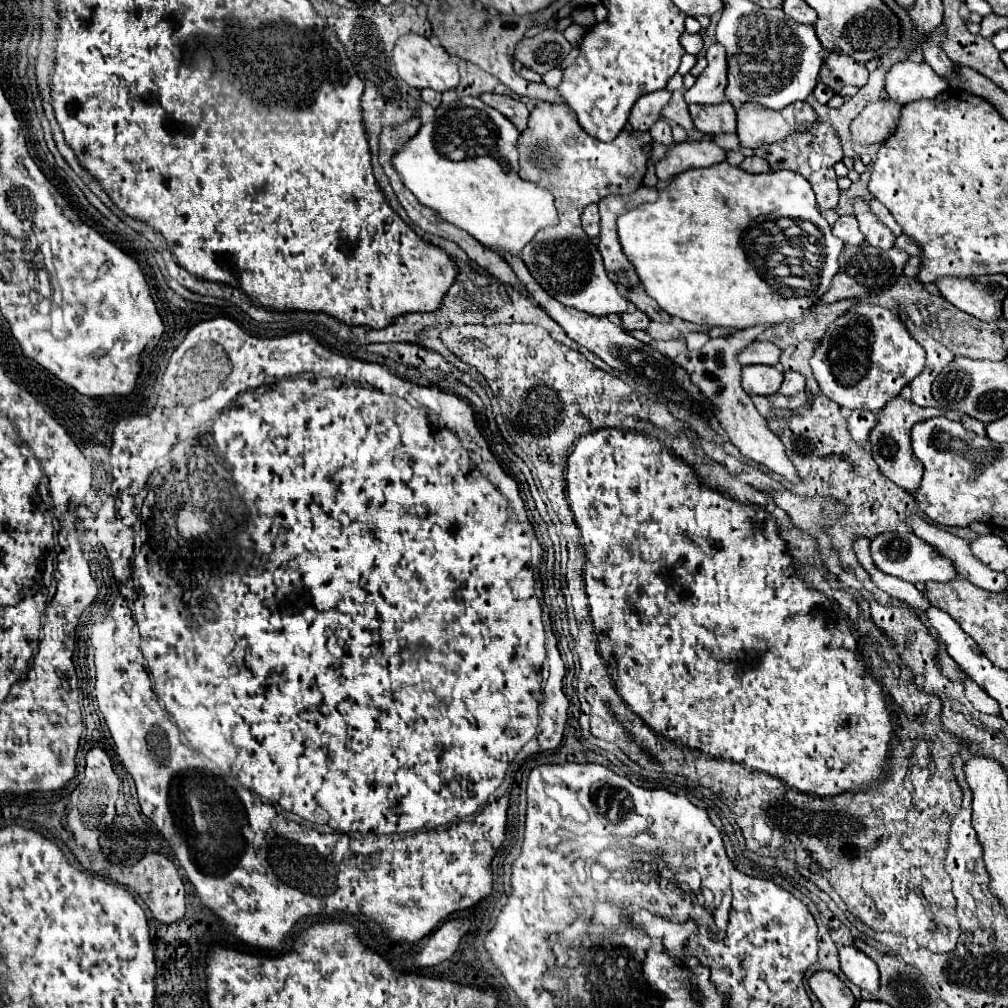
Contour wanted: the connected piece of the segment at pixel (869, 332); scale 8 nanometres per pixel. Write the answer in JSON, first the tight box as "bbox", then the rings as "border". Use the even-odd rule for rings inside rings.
{"bbox":[811,304,925,412],"border":[[[857,304],[839,316],[813,354],[811,368],[827,398],[843,408],[879,412],[923,368],[925,350],[911,338],[903,320],[887,308]]]}

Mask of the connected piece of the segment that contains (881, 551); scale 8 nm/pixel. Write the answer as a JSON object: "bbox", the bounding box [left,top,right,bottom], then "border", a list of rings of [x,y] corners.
{"bbox":[871,532,957,582],"border":[[[887,532],[871,540],[871,554],[875,560],[875,566],[891,576],[897,576],[905,582],[949,582],[957,578],[957,570],[953,566],[953,560],[939,554],[937,548],[931,544],[919,540],[915,534],[903,534],[903,532]]]}

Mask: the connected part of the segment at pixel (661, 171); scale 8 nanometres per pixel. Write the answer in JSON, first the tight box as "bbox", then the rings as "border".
{"bbox":[657,140,727,180],"border":[[[713,140],[673,144],[673,146],[669,146],[667,156],[657,164],[657,178],[667,180],[689,168],[719,164],[725,160],[725,154],[727,152]]]}

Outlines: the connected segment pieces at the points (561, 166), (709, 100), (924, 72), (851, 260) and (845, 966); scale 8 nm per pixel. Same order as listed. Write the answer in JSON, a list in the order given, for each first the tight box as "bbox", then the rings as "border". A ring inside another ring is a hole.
[{"bbox":[517,102,651,316],"border":[[[539,102],[529,114],[529,124],[517,140],[519,176],[553,194],[559,222],[533,236],[523,248],[523,262],[545,292],[561,304],[603,316],[627,310],[625,296],[607,278],[601,254],[581,226],[581,212],[589,202],[599,202],[609,194],[633,194],[643,184],[647,172],[643,146],[649,142],[651,134],[637,130],[631,134],[621,130],[615,140],[601,142],[579,126],[575,112],[567,104]]]},{"bbox":[685,42,727,104],"border":[[[719,42],[707,48],[707,68],[697,76],[695,84],[685,92],[687,104],[721,104],[727,86],[727,58]]]},{"bbox":[885,60,947,104],"border":[[[903,60],[887,72],[885,90],[897,104],[909,104],[919,98],[935,98],[947,90],[947,82],[937,76],[927,62]]]},{"bbox":[821,246,909,302],"border":[[[845,246],[841,256],[839,256],[839,266],[841,270],[837,272],[835,280],[833,280],[833,288],[821,298],[823,302],[837,302],[837,300],[847,300],[847,298],[863,298],[863,296],[873,296],[879,292],[889,290],[891,286],[897,284],[899,276],[903,274],[903,268],[909,260],[909,254],[899,250],[897,246],[889,248],[889,250],[881,250],[881,248],[873,248],[873,246]]]},{"bbox":[839,946,879,992],"border":[[[841,946],[839,948],[839,962],[843,974],[859,988],[867,992],[877,992],[879,988],[879,970],[877,964],[855,946]]]}]

